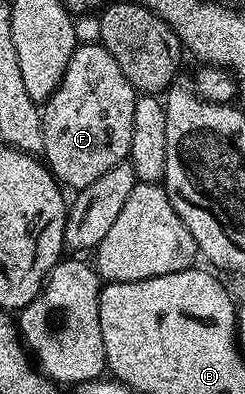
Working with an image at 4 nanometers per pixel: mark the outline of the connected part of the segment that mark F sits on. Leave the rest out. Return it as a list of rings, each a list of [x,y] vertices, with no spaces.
[[[98,43],[80,44],[69,59],[69,67],[65,67],[65,75],[57,87],[57,91],[42,106],[43,118],[43,152],[45,164],[55,176],[60,186],[71,191],[89,187],[101,175],[105,175],[122,161],[128,160],[133,139],[133,107],[137,90],[125,79],[121,67],[117,67],[117,59],[109,55],[105,46]]]

